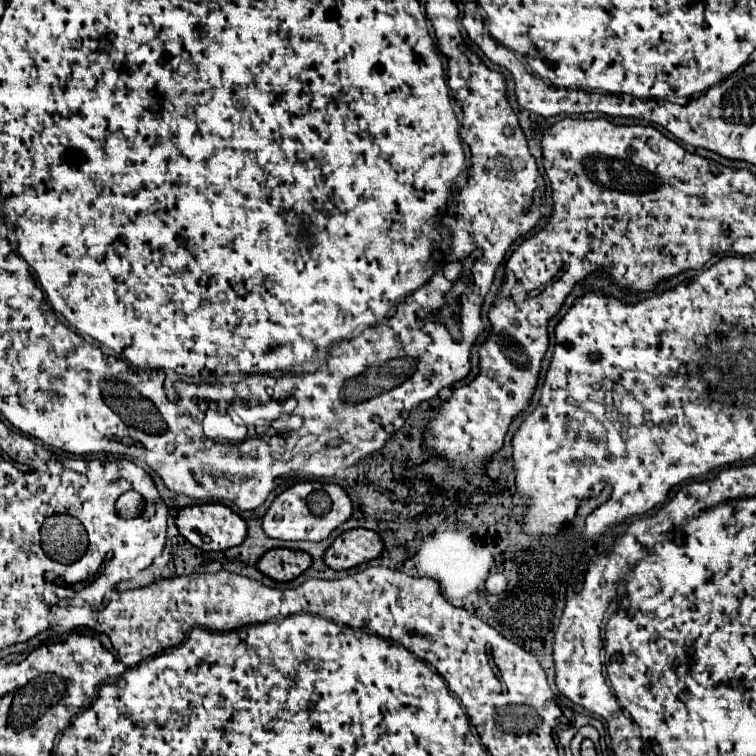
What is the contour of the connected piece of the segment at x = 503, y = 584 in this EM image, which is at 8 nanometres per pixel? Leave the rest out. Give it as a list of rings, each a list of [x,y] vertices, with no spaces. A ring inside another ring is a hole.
[[[491,574],[491,576],[487,578],[485,586],[487,586],[487,590],[489,590],[491,594],[501,594],[501,592],[507,590],[507,578],[505,578],[503,574]]]

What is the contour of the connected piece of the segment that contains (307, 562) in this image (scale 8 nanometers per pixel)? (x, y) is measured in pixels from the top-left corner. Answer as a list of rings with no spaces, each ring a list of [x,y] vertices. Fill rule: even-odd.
[[[273,548],[259,558],[257,568],[271,580],[289,582],[289,580],[295,580],[299,574],[303,574],[311,564],[313,560],[307,552]]]

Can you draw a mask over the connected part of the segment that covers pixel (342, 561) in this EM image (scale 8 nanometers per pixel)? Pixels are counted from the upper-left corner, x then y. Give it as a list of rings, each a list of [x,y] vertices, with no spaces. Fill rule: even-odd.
[[[367,528],[347,530],[325,552],[325,564],[333,570],[347,570],[365,564],[383,552],[383,540],[377,532]]]

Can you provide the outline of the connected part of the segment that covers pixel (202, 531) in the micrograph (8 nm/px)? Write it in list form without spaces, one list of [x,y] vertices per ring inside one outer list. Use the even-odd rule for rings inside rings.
[[[225,504],[183,508],[177,516],[179,532],[201,550],[227,550],[247,538],[247,524]]]

